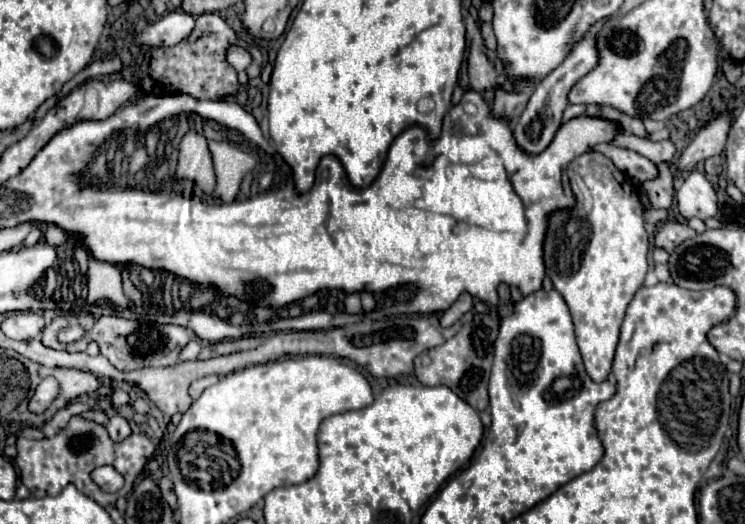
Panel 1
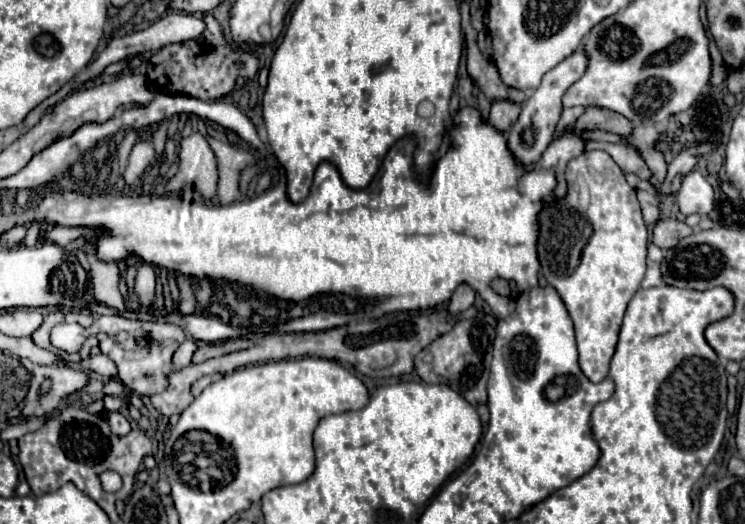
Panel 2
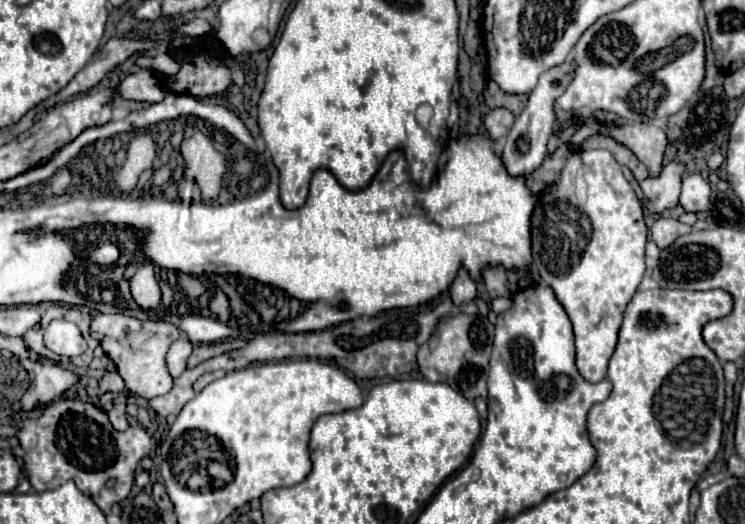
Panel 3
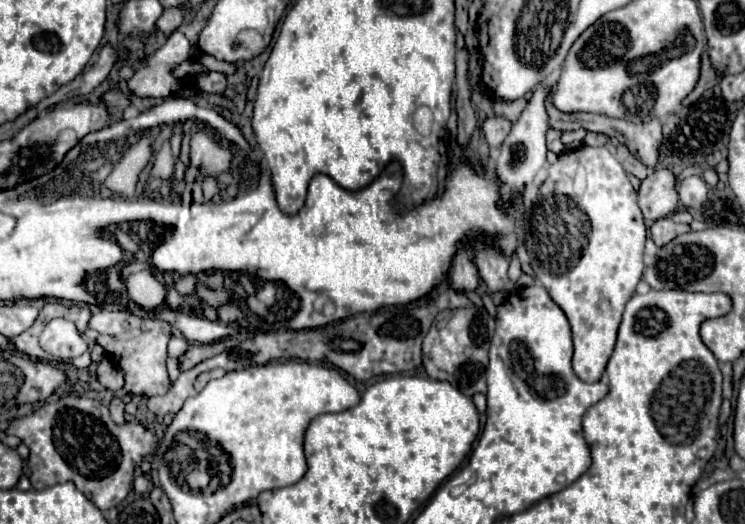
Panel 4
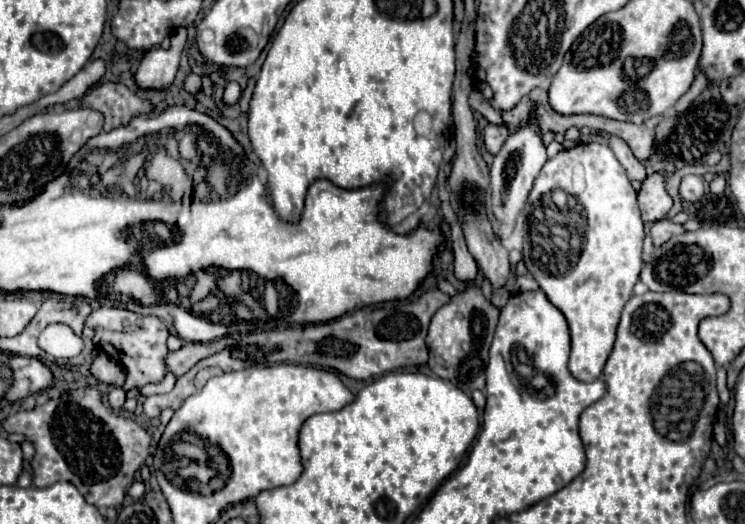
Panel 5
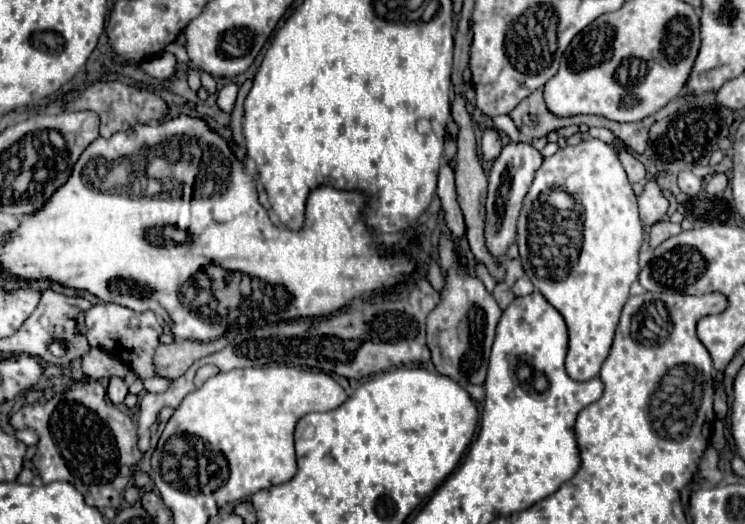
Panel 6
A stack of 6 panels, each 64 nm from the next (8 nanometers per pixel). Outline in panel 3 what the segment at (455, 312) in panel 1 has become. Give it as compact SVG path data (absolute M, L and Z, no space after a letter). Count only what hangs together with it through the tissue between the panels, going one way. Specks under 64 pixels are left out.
M466 268L458 270L458 274L450 286L450 296L452 296L454 304L462 304L462 302L476 298L476 282L470 278Z

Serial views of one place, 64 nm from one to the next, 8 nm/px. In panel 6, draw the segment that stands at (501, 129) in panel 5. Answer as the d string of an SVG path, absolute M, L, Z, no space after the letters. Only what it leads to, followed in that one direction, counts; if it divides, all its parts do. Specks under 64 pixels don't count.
M486 130L484 136L482 136L482 160L494 160L500 150L502 150L502 140L500 140L500 134L496 130Z

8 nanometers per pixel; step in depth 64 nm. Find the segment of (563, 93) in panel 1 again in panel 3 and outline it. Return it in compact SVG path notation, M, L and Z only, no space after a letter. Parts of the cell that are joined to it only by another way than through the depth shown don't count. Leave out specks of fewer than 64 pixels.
M566 62L566 64L556 66L556 68L552 68L552 70L548 70L546 74L540 76L536 88L532 90L532 94L528 98L526 108L516 118L510 134L506 136L506 144L504 144L504 150L502 150L502 156L500 156L504 168L510 176L528 176L544 162L546 144L548 144L548 138L550 138L552 128L554 128L554 100L564 92L564 88L570 80L570 70L572 68L574 66L570 62Z

